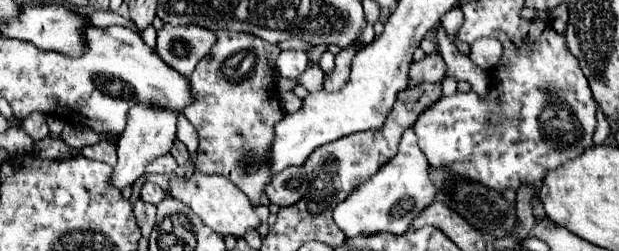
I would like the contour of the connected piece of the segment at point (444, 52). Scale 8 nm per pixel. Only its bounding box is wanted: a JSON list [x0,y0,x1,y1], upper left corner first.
[438,29,488,95]

